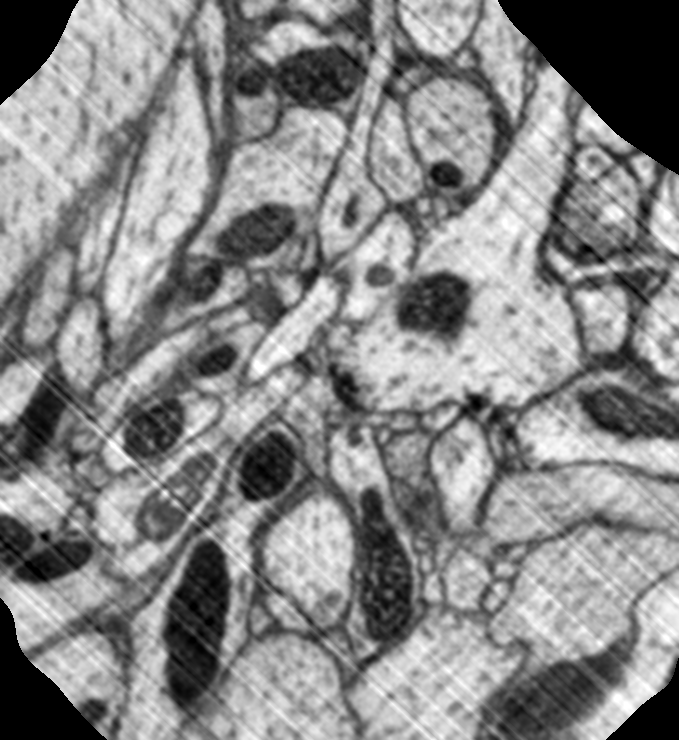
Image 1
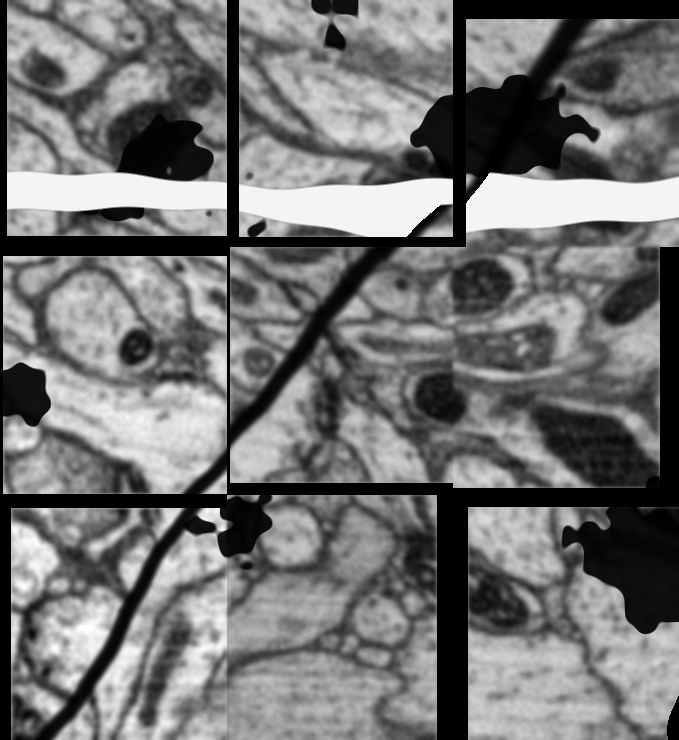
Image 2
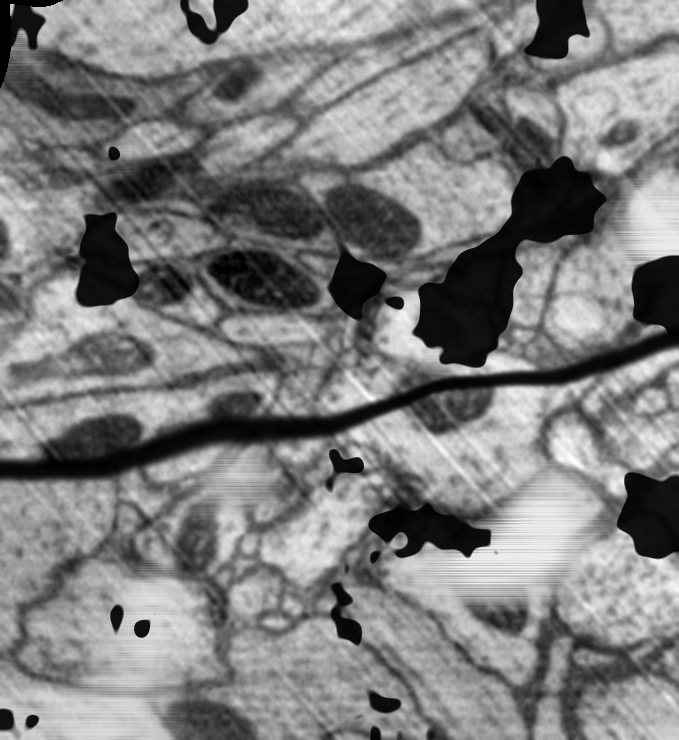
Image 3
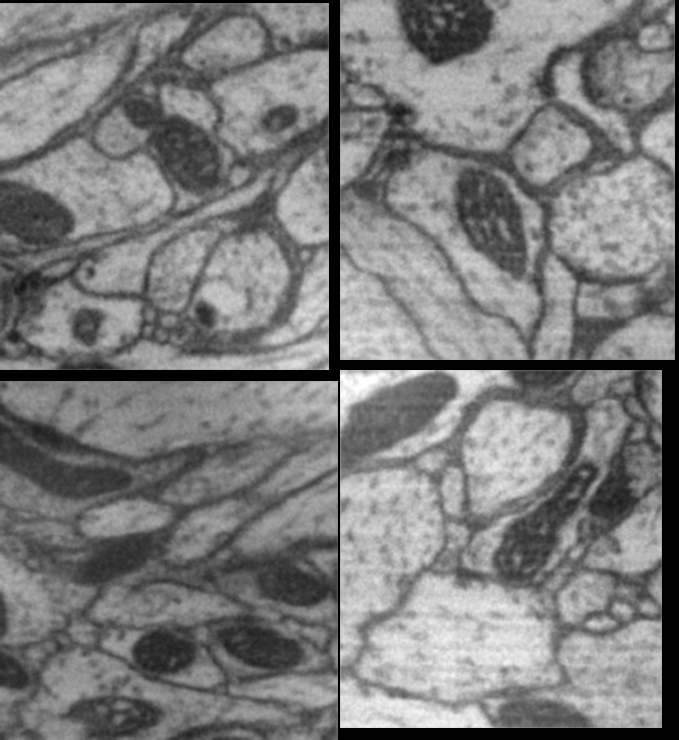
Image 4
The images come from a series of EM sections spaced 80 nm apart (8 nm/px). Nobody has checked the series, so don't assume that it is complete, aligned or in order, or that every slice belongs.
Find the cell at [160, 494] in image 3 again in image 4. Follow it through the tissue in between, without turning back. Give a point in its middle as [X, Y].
[452, 481]

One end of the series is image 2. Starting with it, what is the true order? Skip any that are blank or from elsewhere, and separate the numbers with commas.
2, 1, 4, 3

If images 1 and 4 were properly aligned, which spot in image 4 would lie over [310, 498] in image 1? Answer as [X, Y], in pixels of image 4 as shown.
[547, 421]

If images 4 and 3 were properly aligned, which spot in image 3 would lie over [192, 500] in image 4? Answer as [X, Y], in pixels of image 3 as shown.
[196, 128]

